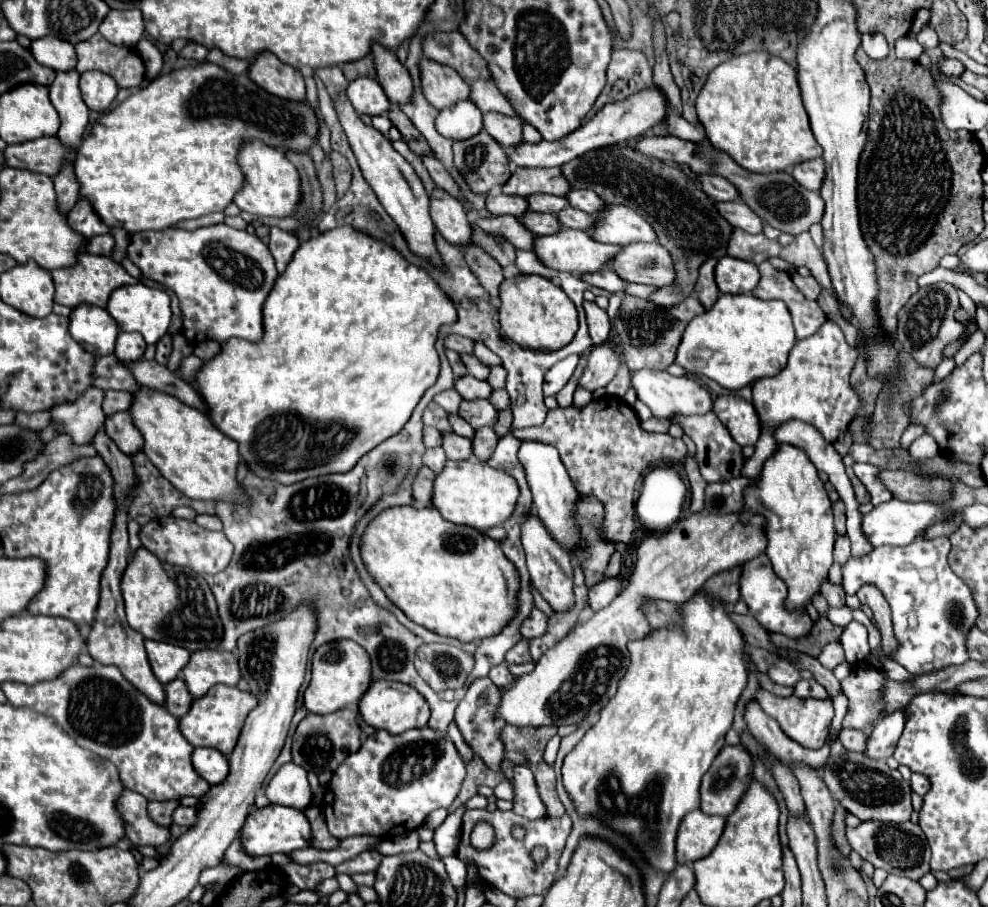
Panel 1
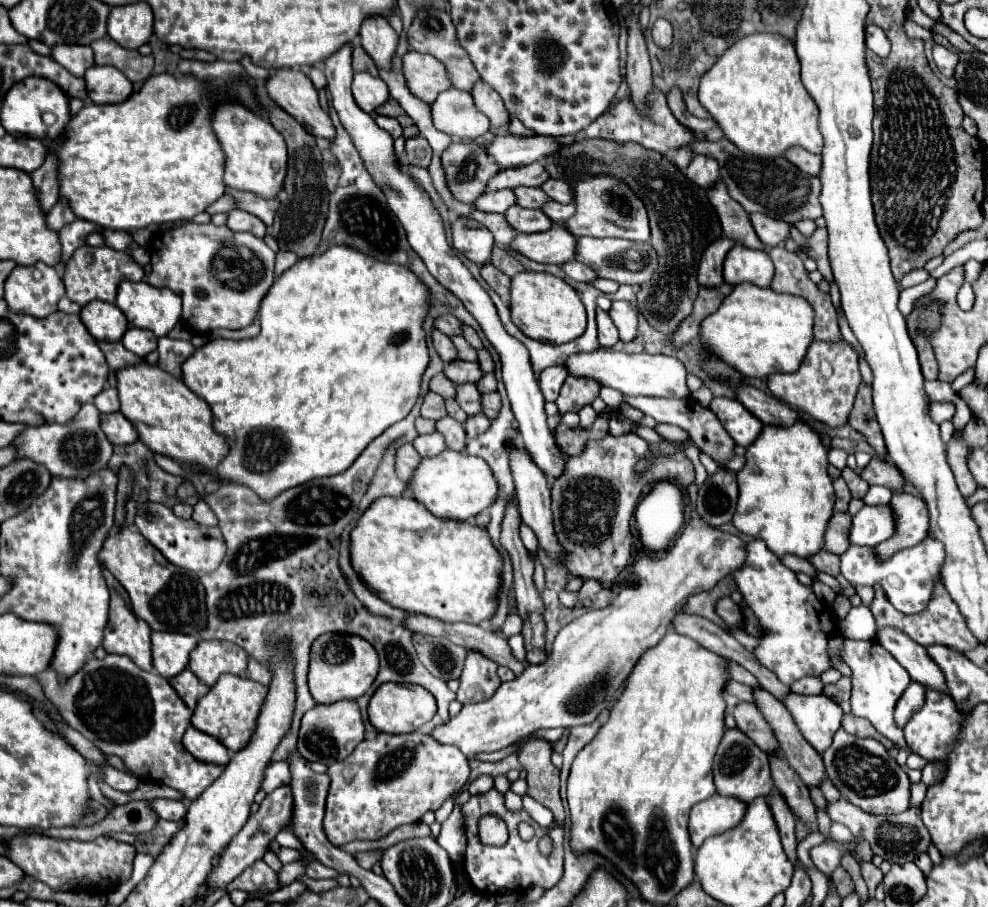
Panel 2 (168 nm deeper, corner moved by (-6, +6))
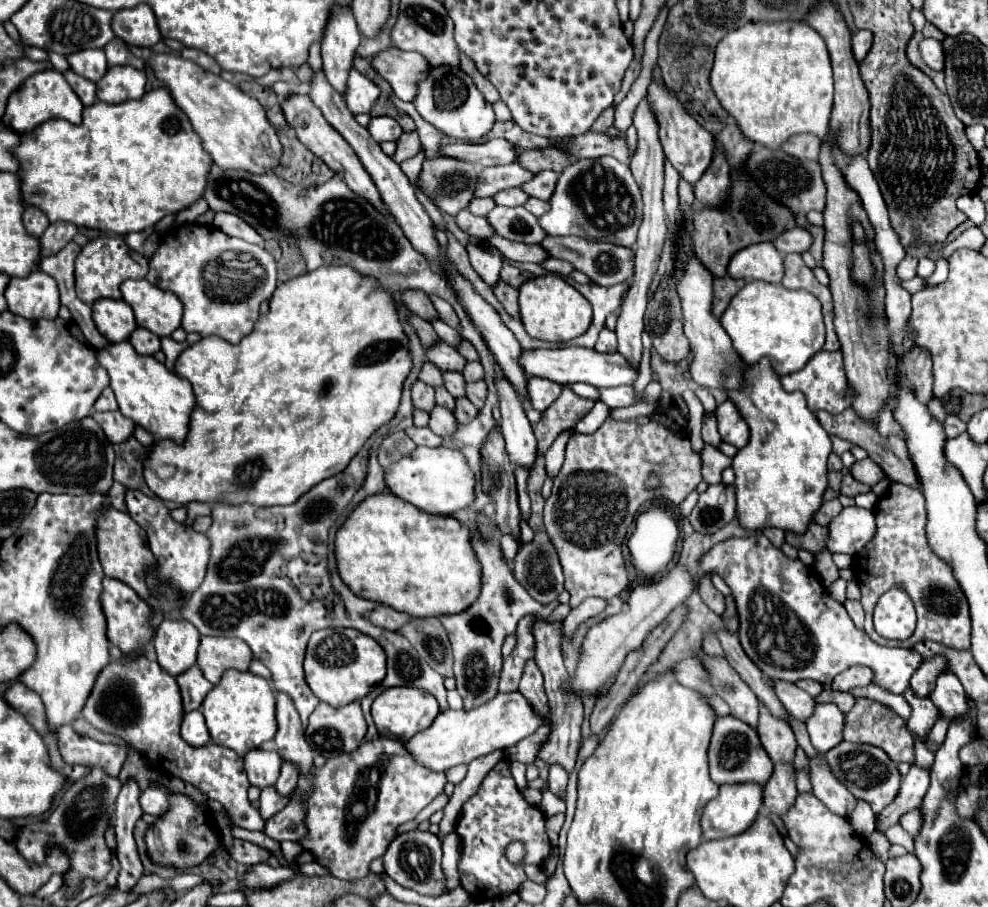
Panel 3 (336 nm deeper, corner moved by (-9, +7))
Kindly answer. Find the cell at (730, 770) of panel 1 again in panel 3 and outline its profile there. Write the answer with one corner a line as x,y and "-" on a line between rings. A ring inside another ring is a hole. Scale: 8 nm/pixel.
725,716
725,718
717,718
717,724
713,728
713,738
711,738
711,746
709,746
709,772
711,772
711,780
715,784
745,784
745,782
755,782
755,784
767,784
767,780
773,774
773,764
771,758
767,756
765,748
761,746
761,740
757,736
757,732
733,718
733,716

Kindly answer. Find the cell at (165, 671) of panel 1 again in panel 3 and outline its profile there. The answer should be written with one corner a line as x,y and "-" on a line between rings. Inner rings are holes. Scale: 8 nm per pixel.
163,620
153,636
153,646
159,666
167,674
179,676
197,660
199,632
187,620

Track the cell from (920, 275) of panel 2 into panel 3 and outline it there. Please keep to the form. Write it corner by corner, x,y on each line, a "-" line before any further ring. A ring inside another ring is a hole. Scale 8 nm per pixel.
907,256
905,260
903,260
903,264
899,264
899,278
901,280
911,280
911,278
915,278
917,276
917,258
913,258
913,256

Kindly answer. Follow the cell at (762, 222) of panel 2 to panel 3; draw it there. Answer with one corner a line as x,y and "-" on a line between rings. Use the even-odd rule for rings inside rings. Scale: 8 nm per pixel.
787,228
783,230
775,240
773,240
773,246
781,252
781,254
801,254
805,250
809,250
813,238
807,230
803,228

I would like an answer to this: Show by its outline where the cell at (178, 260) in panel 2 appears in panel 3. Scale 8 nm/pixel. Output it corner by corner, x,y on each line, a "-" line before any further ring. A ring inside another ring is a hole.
179,226
171,232
159,252
151,258
147,282
171,290
185,306
183,328
201,336
221,336
231,344
245,338
257,318
259,304
267,300
277,286
277,264
273,256
241,238
231,238
215,226

